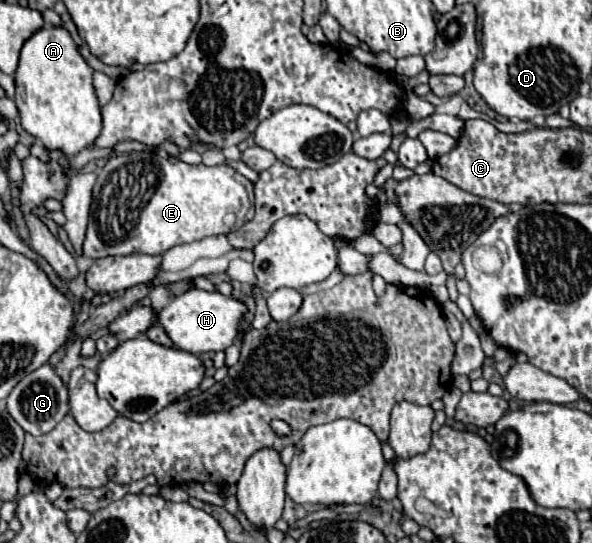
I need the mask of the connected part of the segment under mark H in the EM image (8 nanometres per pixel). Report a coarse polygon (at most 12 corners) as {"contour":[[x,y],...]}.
{"contour":[[190,289],[158,317],[188,353],[226,351],[248,305]]}

